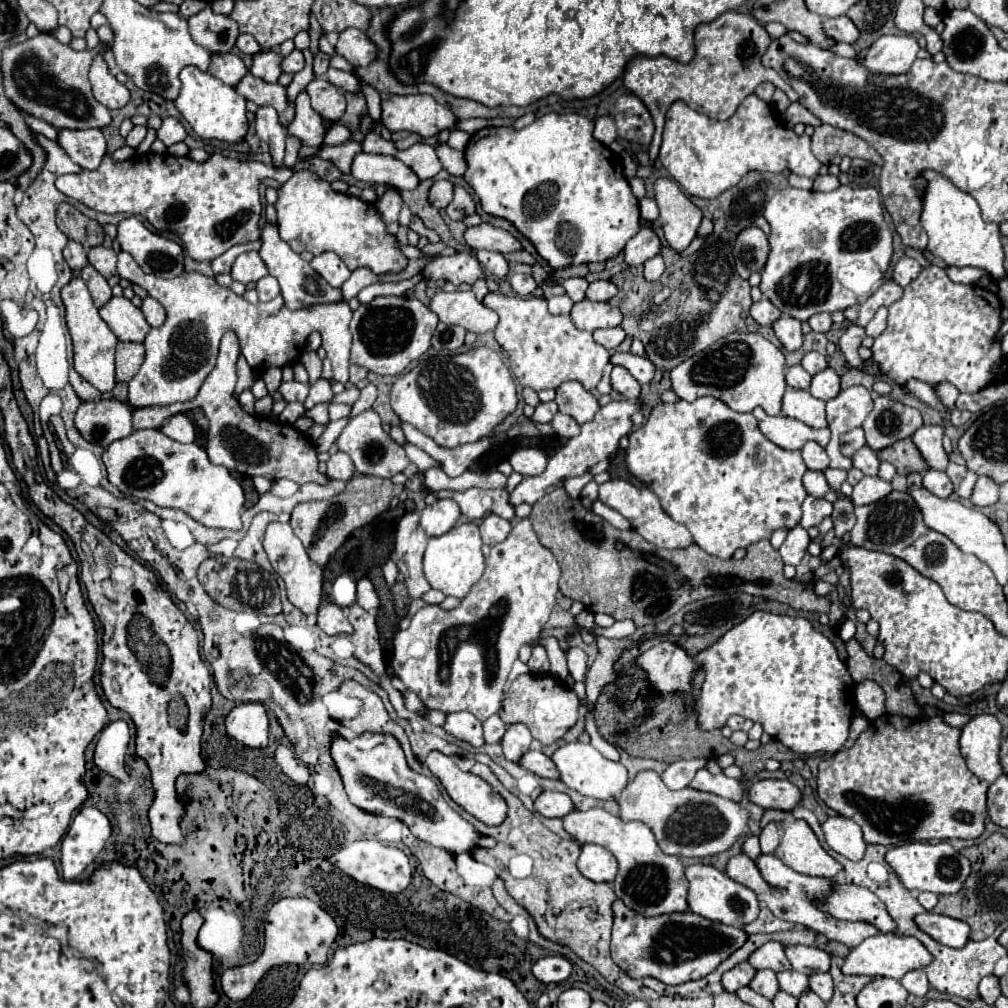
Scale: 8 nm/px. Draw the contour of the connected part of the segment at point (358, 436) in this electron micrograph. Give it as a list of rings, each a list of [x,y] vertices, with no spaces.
[[[366,410],[362,414],[358,414],[356,418],[352,418],[348,422],[348,426],[342,430],[342,434],[338,436],[338,448],[342,452],[346,452],[356,470],[362,474],[370,474],[370,476],[380,476],[380,478],[392,478],[394,474],[402,472],[410,460],[406,456],[406,452],[402,450],[400,444],[396,444],[384,430],[382,430],[382,422],[380,416],[374,410]]]

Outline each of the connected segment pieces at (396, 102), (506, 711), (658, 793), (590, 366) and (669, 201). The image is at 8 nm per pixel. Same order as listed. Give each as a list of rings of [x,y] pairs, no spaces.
[[[428,94],[394,96],[382,100],[382,124],[390,132],[408,130],[424,138],[456,124],[454,114]]]
[[[522,674],[518,676],[512,686],[508,696],[502,702],[500,708],[500,718],[504,724],[524,724],[532,736],[542,742],[542,744],[552,744],[560,740],[578,720],[578,708],[580,700],[574,690],[564,688],[558,680],[554,680],[550,674]]]
[[[654,770],[640,772],[618,796],[618,806],[622,820],[638,820],[650,826],[662,852],[674,856],[714,856],[748,832],[748,812],[738,802],[694,790],[690,784],[674,792]]]
[[[490,292],[484,298],[484,304],[500,316],[500,322],[494,335],[493,332],[481,335],[488,342],[477,348],[490,348],[502,358],[514,378],[516,390],[528,387],[538,392],[544,388],[558,388],[562,382],[568,380],[580,382],[586,390],[596,388],[602,378],[602,370],[610,360],[610,354],[604,346],[594,342],[590,332],[578,330],[570,316],[550,314],[546,308],[546,300],[534,296],[522,298]]]
[[[658,178],[654,182],[654,200],[660,208],[658,224],[662,226],[670,248],[682,252],[696,238],[702,212],[670,178]]]

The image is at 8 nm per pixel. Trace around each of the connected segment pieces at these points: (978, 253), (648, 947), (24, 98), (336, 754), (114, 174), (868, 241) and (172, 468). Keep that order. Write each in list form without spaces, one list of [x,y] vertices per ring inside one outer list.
[[[934,170],[922,172],[922,178],[928,182],[922,194],[922,216],[920,224],[922,230],[928,234],[928,250],[942,258],[948,266],[964,268],[974,266],[986,270],[994,282],[1000,282],[1006,276],[1002,266],[1004,252],[1000,244],[1000,230],[998,224],[988,224],[980,216],[978,202],[968,194],[950,184],[946,176]]]
[[[622,900],[614,902],[612,960],[632,978],[652,976],[672,986],[700,980],[716,970],[718,964],[736,952],[746,940],[748,934],[742,928],[712,922],[694,912],[646,918],[638,912],[630,912]]]
[[[40,32],[36,38],[30,38],[22,44],[4,48],[2,74],[4,74],[4,92],[8,100],[22,112],[32,114],[34,118],[46,120],[58,130],[84,130],[84,128],[106,128],[112,122],[110,110],[96,102],[88,82],[88,68],[98,52],[106,52],[106,62],[110,72],[118,72],[110,44],[100,42],[94,50],[76,52],[66,44],[60,44],[52,34]]]
[[[366,732],[356,736],[352,742],[336,736],[332,744],[332,758],[342,776],[350,802],[358,808],[372,814],[398,818],[418,840],[444,848],[452,854],[472,852],[478,846],[478,830],[448,806],[438,786],[430,778],[408,768],[404,752],[394,736]]]
[[[148,152],[144,156],[134,156],[124,162],[114,162],[110,156],[106,156],[98,170],[90,172],[84,170],[80,174],[64,174],[56,180],[56,188],[92,210],[106,212],[106,214],[140,214],[146,218],[156,230],[160,232],[174,232],[184,242],[184,248],[188,250],[190,258],[198,262],[212,262],[216,256],[232,248],[234,244],[246,244],[260,238],[260,194],[258,186],[264,178],[272,178],[284,184],[292,176],[293,171],[287,167],[272,168],[256,160],[236,160],[226,158],[222,154],[210,154],[204,162],[194,162],[188,156],[170,156],[170,154],[154,154]]]
[[[838,186],[836,190],[832,192],[814,192],[814,190],[798,190],[798,188],[786,188],[786,190],[780,190],[772,196],[772,200],[766,204],[764,208],[764,218],[768,220],[770,224],[770,246],[772,246],[772,252],[768,256],[768,262],[766,262],[766,268],[762,270],[762,284],[760,284],[760,290],[762,294],[784,314],[784,316],[792,316],[800,322],[808,320],[810,316],[818,314],[818,312],[836,312],[836,310],[846,310],[848,306],[858,306],[862,304],[868,296],[872,296],[880,284],[884,282],[884,274],[890,266],[890,258],[892,258],[892,232],[884,220],[884,210],[882,210],[882,204],[880,204],[880,192],[876,188],[860,188],[860,186]]]
[[[134,430],[128,438],[112,442],[102,454],[108,480],[132,498],[150,500],[156,506],[178,508],[208,528],[240,530],[244,490],[224,466],[208,460],[198,444],[180,444],[160,430]]]

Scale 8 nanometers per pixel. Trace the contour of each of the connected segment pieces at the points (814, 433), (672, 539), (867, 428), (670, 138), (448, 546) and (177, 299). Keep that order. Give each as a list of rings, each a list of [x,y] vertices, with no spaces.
[[[754,408],[752,414],[758,420],[760,432],[768,440],[778,444],[780,448],[800,450],[808,440],[814,440],[820,446],[826,446],[828,440],[830,440],[830,430],[828,428],[814,430],[814,428],[806,426],[804,422],[800,422],[796,418],[788,418],[788,416],[782,416],[782,414],[780,416],[770,416],[762,408]]]
[[[610,480],[606,484],[600,484],[598,498],[606,506],[618,510],[644,540],[648,540],[660,548],[686,548],[692,544],[692,536],[690,536],[688,528],[674,522],[670,516],[666,516],[666,512],[662,510],[662,506],[658,502],[658,496],[648,486],[638,488],[626,480]]]
[[[878,396],[874,408],[864,420],[862,428],[866,432],[866,444],[880,452],[898,440],[910,438],[922,426],[922,416],[916,408],[892,402],[888,396]]]
[[[750,94],[726,122],[710,120],[706,114],[700,114],[682,102],[674,102],[666,114],[658,158],[688,196],[704,200],[720,196],[752,170],[774,174],[788,170],[816,180],[822,166],[810,150],[810,136],[798,136],[794,130],[776,124],[776,112],[772,106],[754,94]]]
[[[460,510],[460,518],[450,532],[430,538],[424,552],[424,576],[432,588],[444,592],[446,596],[462,598],[480,580],[486,568],[486,556],[492,550],[492,546],[484,544],[480,534],[479,527],[483,519],[470,520]]]
[[[128,252],[118,254],[118,274],[132,284],[142,286],[148,296],[158,300],[166,310],[166,322],[162,328],[152,328],[144,340],[146,346],[146,360],[140,366],[138,374],[128,382],[128,404],[132,408],[148,408],[148,406],[168,406],[174,402],[192,400],[200,386],[204,384],[206,376],[212,372],[218,356],[218,344],[226,330],[234,330],[242,354],[252,370],[264,372],[272,366],[282,368],[286,364],[298,362],[306,338],[312,332],[322,334],[322,348],[326,350],[328,358],[332,360],[334,380],[346,384],[348,382],[348,366],[350,366],[350,344],[352,336],[348,324],[352,320],[352,310],[348,302],[342,304],[318,304],[302,310],[288,310],[282,308],[274,316],[258,316],[257,300],[246,299],[234,294],[230,288],[222,288],[216,284],[214,278],[186,272],[176,278],[156,278],[144,274],[134,258]]]

